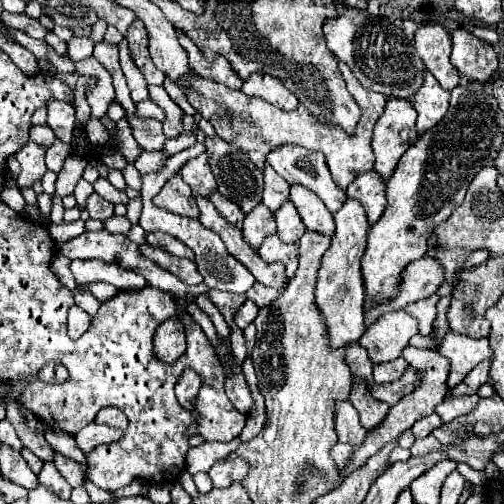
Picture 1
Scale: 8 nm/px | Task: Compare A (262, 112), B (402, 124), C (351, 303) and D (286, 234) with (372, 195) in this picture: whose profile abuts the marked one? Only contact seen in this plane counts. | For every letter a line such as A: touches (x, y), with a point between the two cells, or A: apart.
A: touches (357, 177)
B: touches (379, 175)
C: touches (362, 207)
D: apart

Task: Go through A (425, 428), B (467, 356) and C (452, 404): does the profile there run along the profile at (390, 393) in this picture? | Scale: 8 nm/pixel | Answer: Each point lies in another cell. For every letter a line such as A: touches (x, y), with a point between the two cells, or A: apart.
A: apart
B: apart
C: apart

